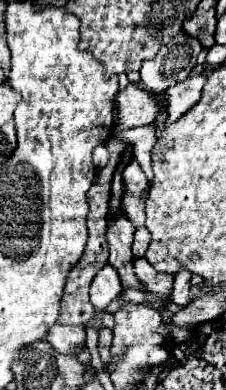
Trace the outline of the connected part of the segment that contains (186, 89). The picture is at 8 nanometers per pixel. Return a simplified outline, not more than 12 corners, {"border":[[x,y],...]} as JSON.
{"border":[[205,75],[165,91],[165,127],[199,101]]}

